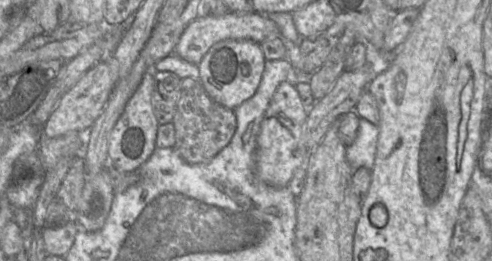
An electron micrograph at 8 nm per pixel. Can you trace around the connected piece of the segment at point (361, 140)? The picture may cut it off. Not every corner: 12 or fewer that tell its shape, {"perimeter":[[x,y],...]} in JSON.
{"perimeter":[[359,117],[358,135],[346,147],[352,169],[372,171],[379,126]]}

